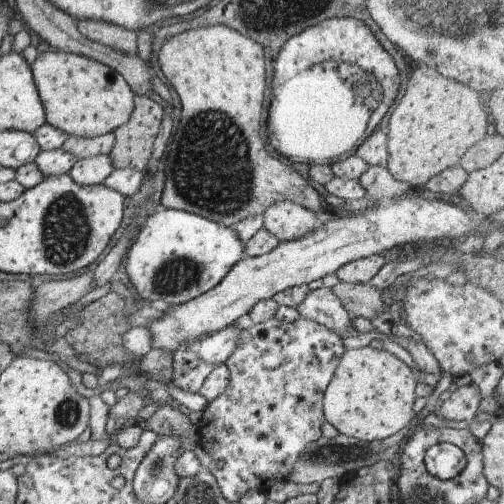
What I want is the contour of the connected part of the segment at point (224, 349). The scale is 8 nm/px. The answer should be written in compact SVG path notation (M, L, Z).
M237 322L202 339L197 346L198 358L206 364L221 365L236 350L243 329Z

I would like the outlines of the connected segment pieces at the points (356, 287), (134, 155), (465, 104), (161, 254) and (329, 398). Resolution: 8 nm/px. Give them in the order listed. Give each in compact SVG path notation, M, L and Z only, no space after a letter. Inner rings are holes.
M340 281L332 287L332 292L340 298L344 308L355 317L374 320L384 310L380 289L368 283L354 284Z
M135 93L133 111L128 122L113 130L115 141L109 155L114 169L136 169L143 173L146 172L152 155L152 144L156 140L165 113L166 110L158 102L148 98L147 95Z
M421 65L412 71L410 79L408 80L408 85L406 86L406 92L400 100L400 104L394 108L394 112L390 114L390 120L388 120L387 127L387 164L386 167L389 170L390 174L396 180L404 181L411 188L417 186L422 187L423 184L426 184L429 180L432 180L435 176L438 176L441 172L444 172L447 168L455 167L462 160L462 156L474 146L478 144L480 140L486 138L486 127L489 125L488 120L486 119L487 114L484 109L482 109L483 102L481 100L480 92L472 89L469 85L465 85L459 82L454 82L445 76L442 76L436 69L426 65Z
M159 208L140 226L124 256L124 264L128 278L141 298L178 305L214 288L244 256L244 244L233 227L216 224L191 212Z
M370 346L345 349L323 394L325 420L332 424L339 434L349 438L357 438L362 442L382 441L408 426L416 416L412 410L417 398L415 376L414 370L389 351Z

